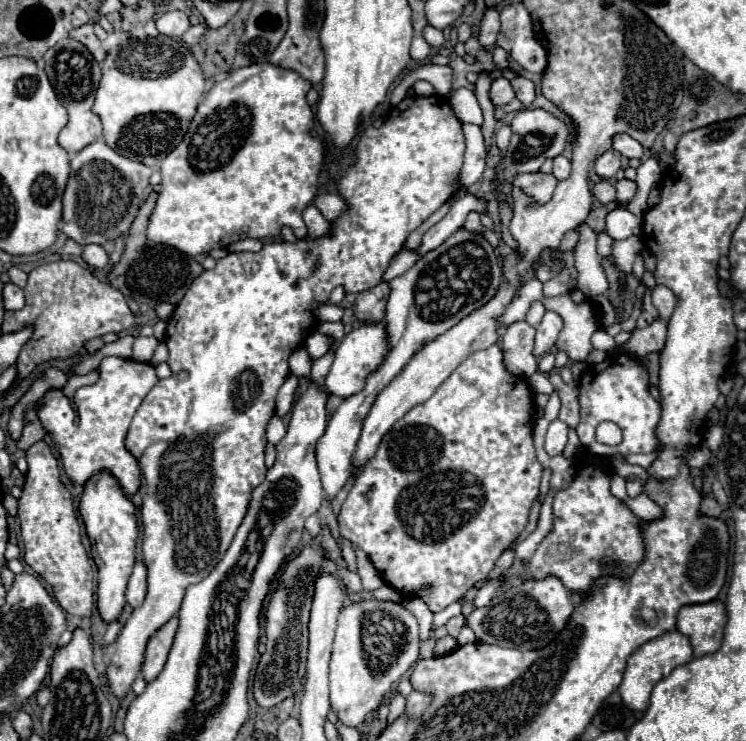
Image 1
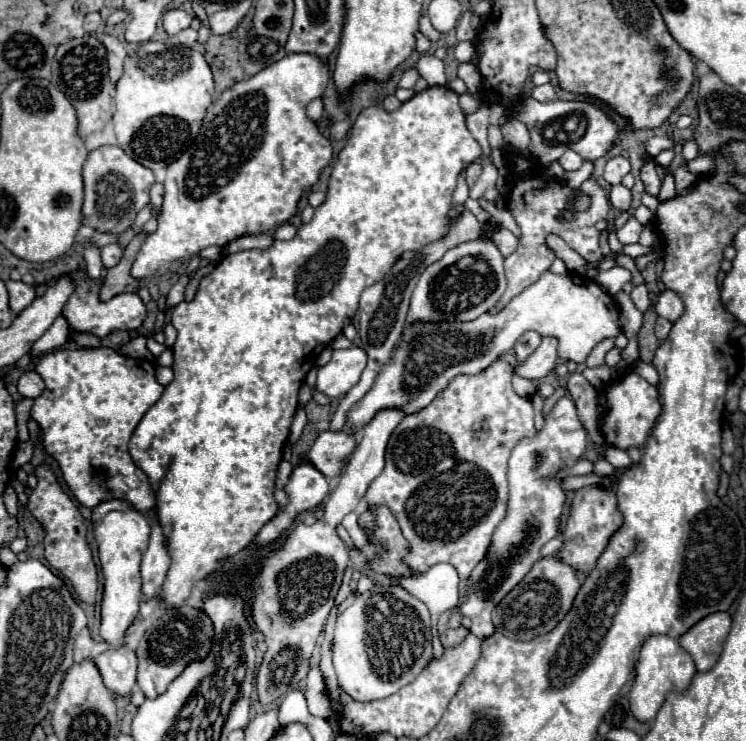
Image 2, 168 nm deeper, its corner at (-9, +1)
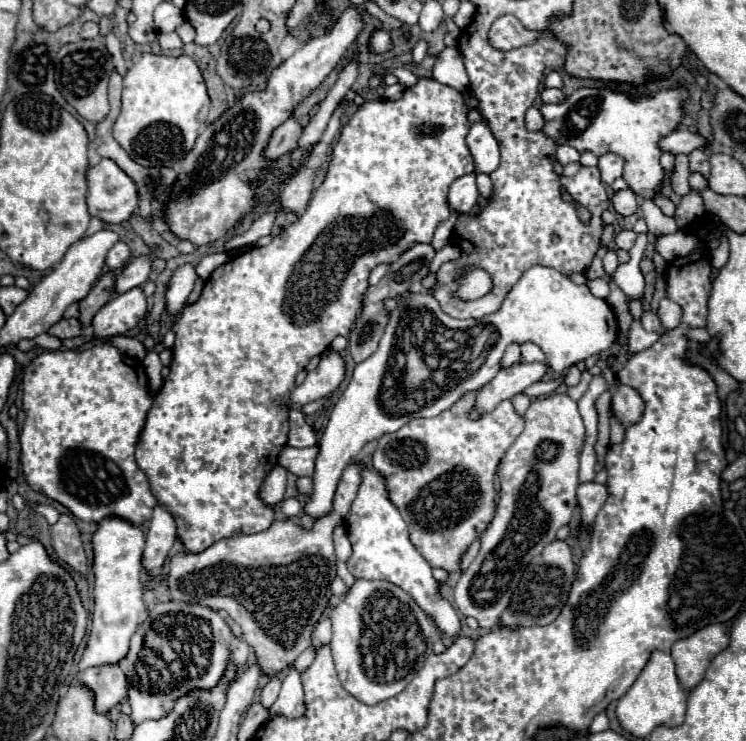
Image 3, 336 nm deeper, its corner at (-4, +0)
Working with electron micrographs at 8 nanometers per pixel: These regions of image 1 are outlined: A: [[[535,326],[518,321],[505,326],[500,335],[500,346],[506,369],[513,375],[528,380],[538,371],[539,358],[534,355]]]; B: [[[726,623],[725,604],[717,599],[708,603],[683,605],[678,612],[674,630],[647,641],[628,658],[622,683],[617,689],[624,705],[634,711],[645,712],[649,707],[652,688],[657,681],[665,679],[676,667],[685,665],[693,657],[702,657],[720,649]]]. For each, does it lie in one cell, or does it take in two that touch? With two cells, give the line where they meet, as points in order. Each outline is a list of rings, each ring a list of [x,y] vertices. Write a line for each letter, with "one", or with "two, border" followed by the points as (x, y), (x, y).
A: one
B: two, border (675, 629), (679, 630), (689, 640), (693, 656)

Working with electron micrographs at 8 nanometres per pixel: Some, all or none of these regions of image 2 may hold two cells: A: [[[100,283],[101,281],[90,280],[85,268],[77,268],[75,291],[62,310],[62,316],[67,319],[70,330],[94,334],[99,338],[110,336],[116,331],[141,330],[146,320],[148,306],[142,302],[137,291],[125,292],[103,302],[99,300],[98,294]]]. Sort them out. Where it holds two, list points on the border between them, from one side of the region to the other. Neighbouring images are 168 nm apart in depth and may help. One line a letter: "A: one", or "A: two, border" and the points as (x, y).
A: one

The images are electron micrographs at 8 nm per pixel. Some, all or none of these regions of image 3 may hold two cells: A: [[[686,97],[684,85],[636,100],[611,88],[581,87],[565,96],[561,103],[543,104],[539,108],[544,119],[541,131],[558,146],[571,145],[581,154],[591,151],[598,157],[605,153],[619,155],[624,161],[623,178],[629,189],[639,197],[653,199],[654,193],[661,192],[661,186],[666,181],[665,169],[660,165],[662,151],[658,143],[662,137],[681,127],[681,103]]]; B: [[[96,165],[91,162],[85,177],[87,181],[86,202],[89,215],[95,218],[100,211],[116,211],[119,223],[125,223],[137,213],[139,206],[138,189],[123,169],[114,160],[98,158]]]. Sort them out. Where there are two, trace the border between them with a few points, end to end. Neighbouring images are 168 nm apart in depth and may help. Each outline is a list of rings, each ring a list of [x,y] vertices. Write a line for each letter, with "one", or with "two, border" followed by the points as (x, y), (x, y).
A: one
B: one

